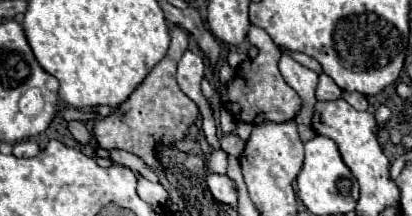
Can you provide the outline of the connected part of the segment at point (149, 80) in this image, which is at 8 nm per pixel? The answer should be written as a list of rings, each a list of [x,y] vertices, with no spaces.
[[[175,27],[171,31],[171,45],[167,55],[149,71],[141,85],[121,103],[111,115],[101,117],[93,125],[93,139],[103,149],[125,149],[139,155],[149,167],[161,167],[157,159],[157,147],[173,147],[175,143],[189,137],[189,127],[199,117],[197,105],[177,87],[175,71],[177,63],[187,49],[189,41],[183,29]]]

